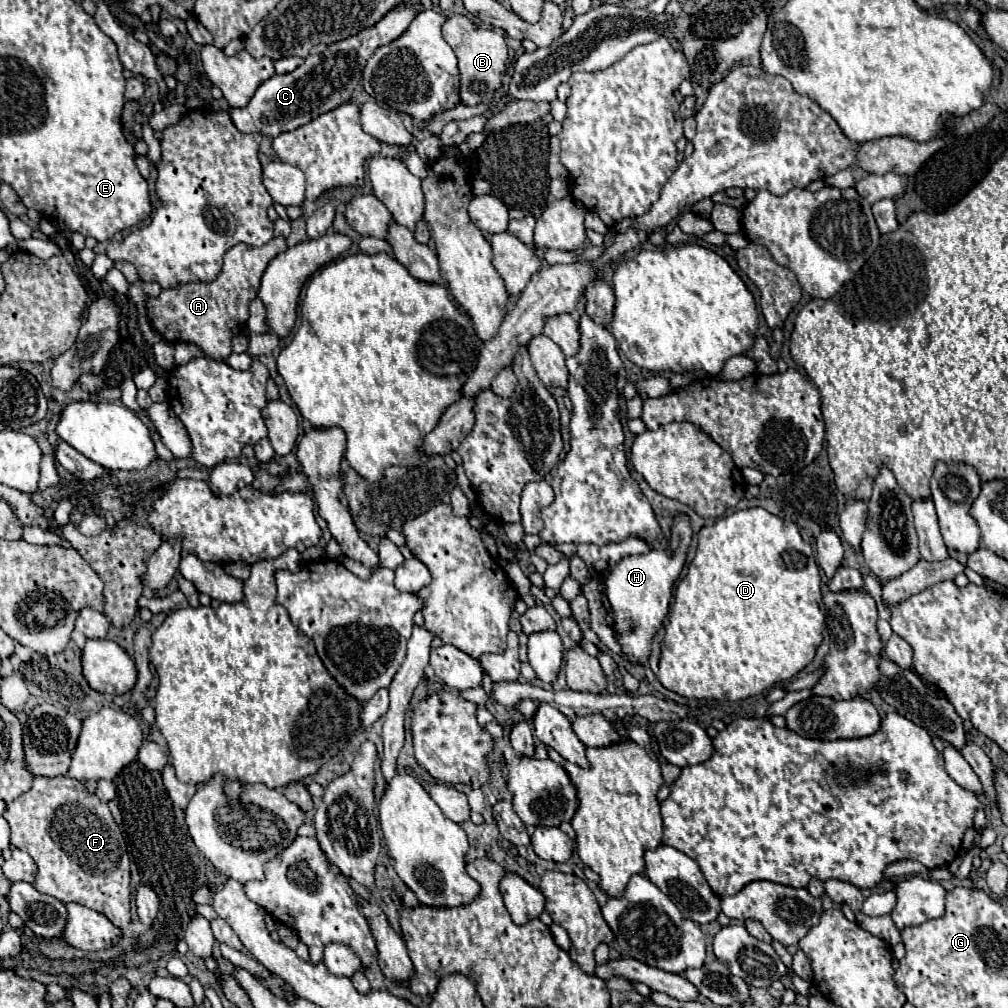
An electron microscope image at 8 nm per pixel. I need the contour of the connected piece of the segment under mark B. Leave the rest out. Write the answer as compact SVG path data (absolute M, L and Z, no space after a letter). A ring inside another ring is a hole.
M451 15L447 17L443 25L443 37L455 51L459 59L459 71L461 71L461 103L465 105L479 105L489 103L495 95L495 91L503 83L505 75L505 63L507 63L507 45L505 37L493 29L483 29L473 25L463 15Z

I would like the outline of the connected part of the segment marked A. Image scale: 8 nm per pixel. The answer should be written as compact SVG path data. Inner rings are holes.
M273 237L261 247L235 245L223 255L223 271L211 283L191 283L177 289L163 289L157 299L147 301L147 311L153 327L169 343L193 343L207 357L227 361L231 353L231 339L245 331L249 317L249 303L259 293L259 283L265 267L273 257L287 249L285 237Z

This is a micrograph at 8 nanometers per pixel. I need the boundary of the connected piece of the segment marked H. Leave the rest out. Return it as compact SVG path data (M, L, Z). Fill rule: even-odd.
M677 515L673 525L673 537L671 545L665 549L651 549L647 555L637 557L625 557L613 573L605 579L607 585L607 597L613 609L613 633L617 643L621 645L621 651L627 655L629 663L647 663L651 653L651 639L661 629L669 601L671 601L671 589L675 579L679 577L685 561L687 547L691 543L691 527L687 515Z

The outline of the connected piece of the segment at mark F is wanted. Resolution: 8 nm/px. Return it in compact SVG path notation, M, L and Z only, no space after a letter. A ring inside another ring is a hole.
M33 777L33 787L7 803L3 817L11 825L11 845L27 851L37 861L39 873L33 887L63 903L79 903L103 913L111 923L125 929L131 921L131 871L123 835L111 817L107 803L89 793L81 781L71 777Z

